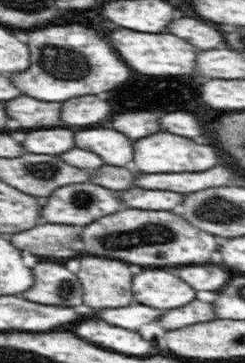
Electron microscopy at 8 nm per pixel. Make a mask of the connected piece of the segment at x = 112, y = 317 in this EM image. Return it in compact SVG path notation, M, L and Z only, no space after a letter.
M128 305L122 309L98 309L94 311L94 315L106 323L114 323L116 327L136 331L138 327L146 325L148 319L156 319L160 311L144 307L144 305Z

